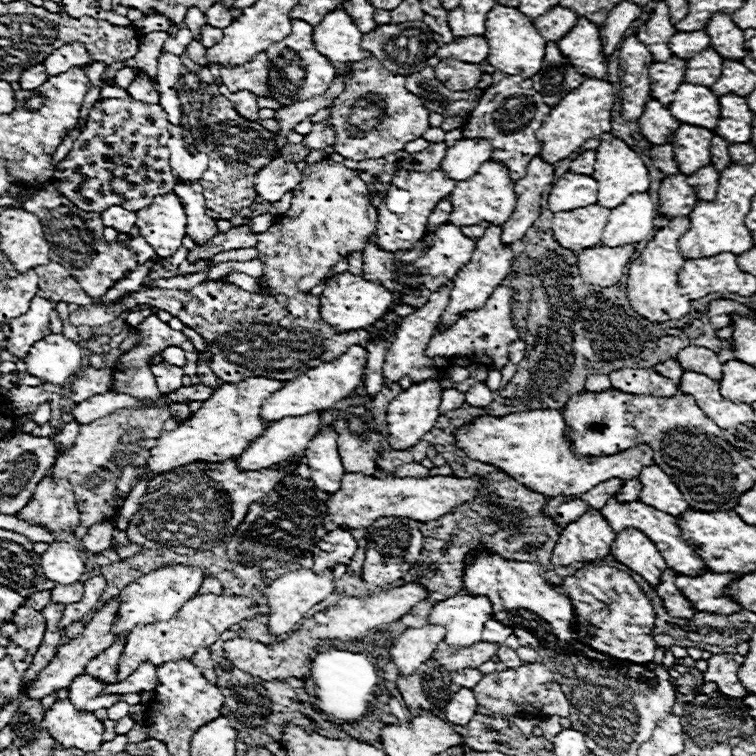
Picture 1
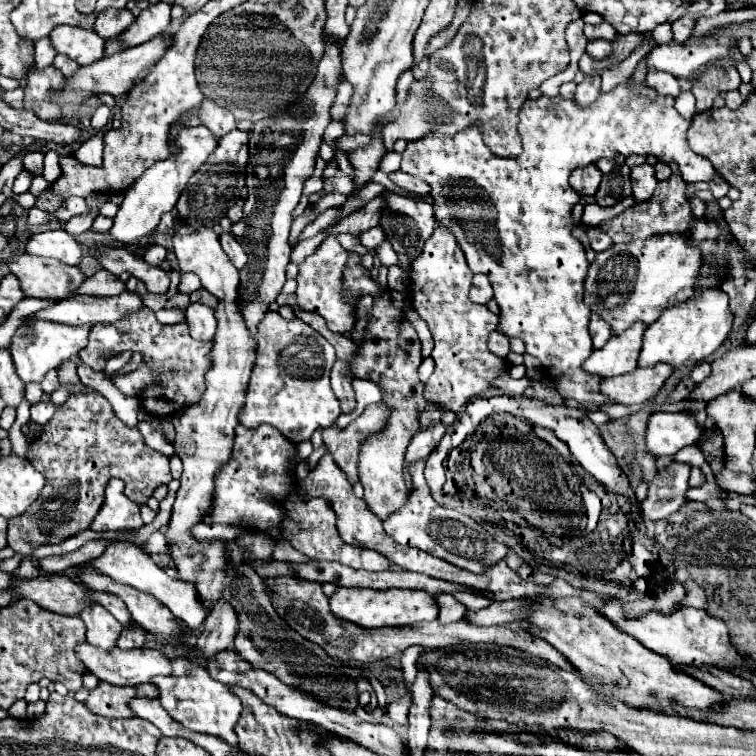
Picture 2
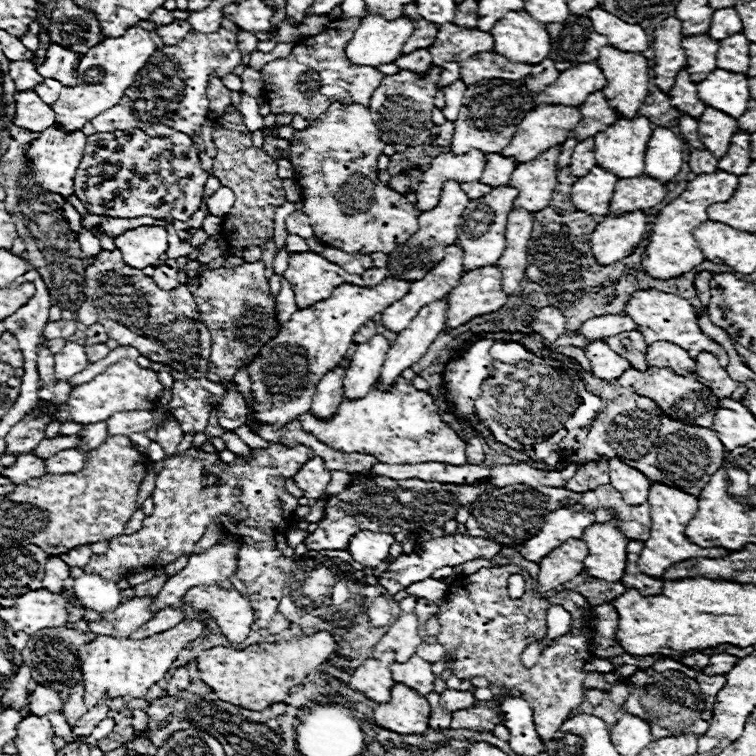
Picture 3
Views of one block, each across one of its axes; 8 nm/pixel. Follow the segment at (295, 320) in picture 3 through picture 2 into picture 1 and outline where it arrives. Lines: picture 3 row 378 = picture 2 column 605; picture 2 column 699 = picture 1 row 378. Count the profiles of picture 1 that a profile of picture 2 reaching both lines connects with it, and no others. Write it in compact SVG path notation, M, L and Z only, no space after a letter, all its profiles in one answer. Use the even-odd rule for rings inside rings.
M248 378L238 384L222 384L212 398L202 402L202 408L192 414L190 420L180 424L172 432L162 432L156 440L156 446L150 450L148 464L138 472L134 466L126 466L118 480L118 494L130 494L134 484L148 476L148 472L168 472L172 468L190 464L190 462L224 462L240 456L256 438L260 438L270 424L262 422L260 408L262 402L284 386L282 380L274 378Z

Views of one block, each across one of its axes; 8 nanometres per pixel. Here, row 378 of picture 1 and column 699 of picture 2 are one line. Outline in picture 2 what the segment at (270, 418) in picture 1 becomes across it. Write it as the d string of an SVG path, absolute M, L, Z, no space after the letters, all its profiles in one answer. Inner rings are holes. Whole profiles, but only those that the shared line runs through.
M708 288L702 294L694 294L686 302L676 306L668 306L664 314L646 328L644 332L644 346L638 358L638 366L654 366L658 362L668 362L674 368L682 370L682 366L696 366L698 362L708 360L710 354L718 350L718 346L726 340L728 332L732 330L732 312L728 308L728 294L720 288Z

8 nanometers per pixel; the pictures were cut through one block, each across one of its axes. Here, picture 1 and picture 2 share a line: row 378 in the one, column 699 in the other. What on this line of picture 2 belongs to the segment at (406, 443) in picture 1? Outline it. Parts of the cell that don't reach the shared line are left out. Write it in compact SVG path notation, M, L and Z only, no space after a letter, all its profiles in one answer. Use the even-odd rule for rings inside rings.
M654 412L648 420L646 446L654 456L674 456L684 446L696 444L702 430L688 412Z

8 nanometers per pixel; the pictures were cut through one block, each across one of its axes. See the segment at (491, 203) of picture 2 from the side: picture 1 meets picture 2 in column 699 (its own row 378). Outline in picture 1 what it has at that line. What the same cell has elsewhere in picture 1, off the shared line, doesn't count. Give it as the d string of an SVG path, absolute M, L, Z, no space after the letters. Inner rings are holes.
M156 364L156 366L150 366L154 378L156 378L156 384L158 384L158 390L162 390L162 394L170 394L178 388L182 388L182 368L178 366L168 366L168 364Z

